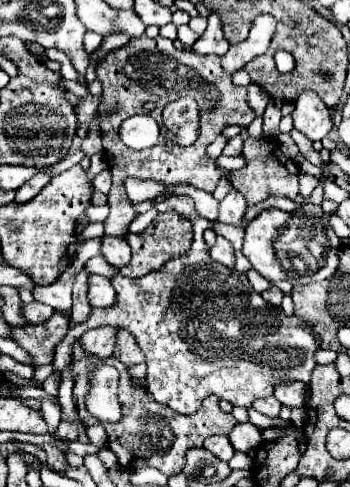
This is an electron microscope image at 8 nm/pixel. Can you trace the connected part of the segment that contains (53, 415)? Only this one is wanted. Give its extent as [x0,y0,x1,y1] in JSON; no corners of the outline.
[42,401,70,445]

